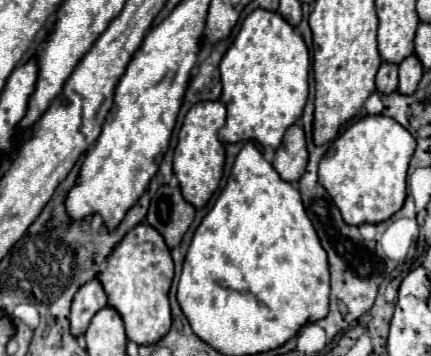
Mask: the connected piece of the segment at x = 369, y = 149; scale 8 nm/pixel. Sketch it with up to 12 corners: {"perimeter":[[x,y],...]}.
{"perimeter":[[367,115],[319,163],[347,225],[383,223],[407,197],[415,137]]}

